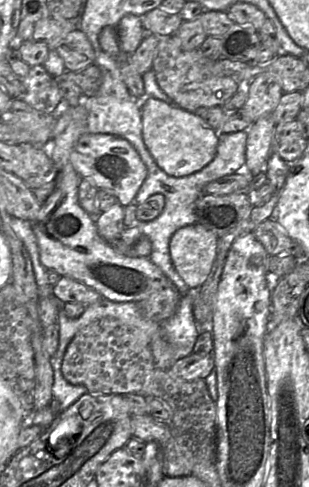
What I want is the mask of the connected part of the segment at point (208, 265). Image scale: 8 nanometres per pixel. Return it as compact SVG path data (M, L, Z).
M195 223L178 229L170 238L169 252L177 273L190 289L199 288L211 272L218 237Z

